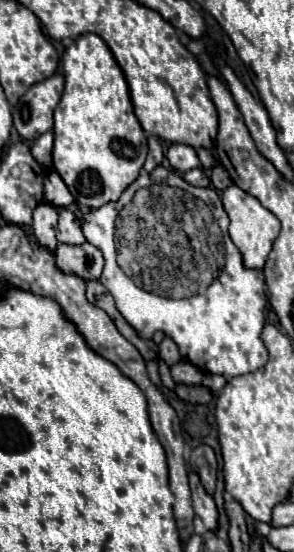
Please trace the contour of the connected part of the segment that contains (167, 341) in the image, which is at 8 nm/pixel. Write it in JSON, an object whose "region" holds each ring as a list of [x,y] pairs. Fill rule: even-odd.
{"region":[[[164,337],[164,339],[162,339],[162,343],[160,343],[160,351],[158,351],[158,357],[160,357],[168,367],[172,367],[174,363],[180,361],[178,347],[176,347],[176,343],[174,343],[170,337]]]}

